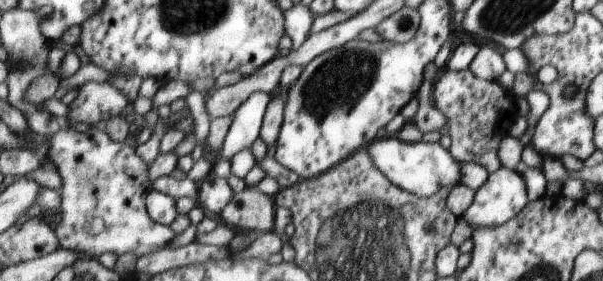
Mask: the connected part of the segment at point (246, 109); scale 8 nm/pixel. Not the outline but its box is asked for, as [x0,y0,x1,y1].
[220,92,270,160]

